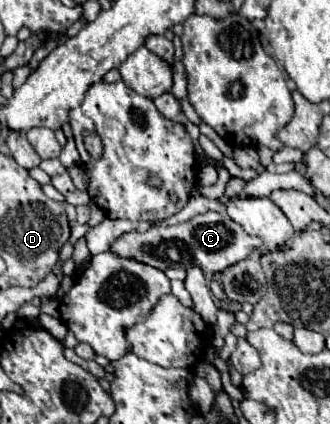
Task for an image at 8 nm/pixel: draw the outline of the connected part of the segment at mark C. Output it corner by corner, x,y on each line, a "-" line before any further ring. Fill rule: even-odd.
207,211
203,215
193,217
187,223
179,223
173,227
151,227
145,233
125,233
111,245
111,251
121,257
133,257
157,269
165,269
165,267
189,269
197,265
205,273
221,273
229,265
249,257
261,243
263,241
259,241
259,237
251,237
243,233
243,227
231,221
231,217
215,211

